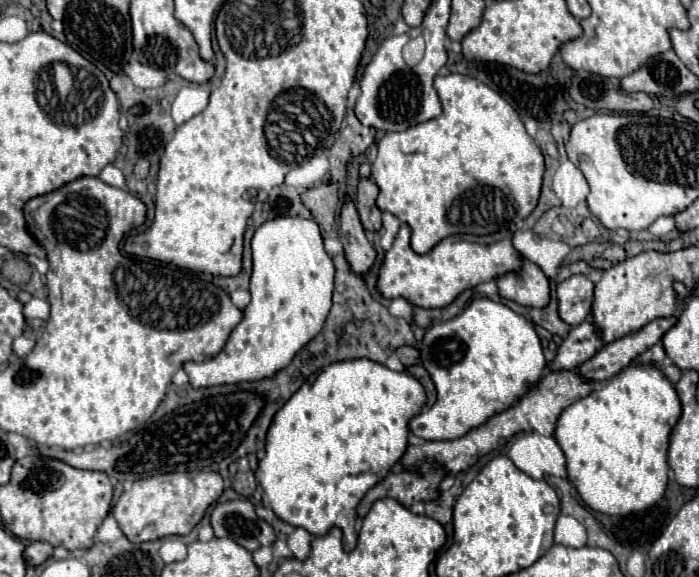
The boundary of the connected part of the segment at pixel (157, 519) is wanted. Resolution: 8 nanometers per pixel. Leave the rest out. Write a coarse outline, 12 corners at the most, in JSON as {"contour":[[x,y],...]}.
{"contour":[[217,472],[137,480],[113,508],[131,542],[187,536]]}

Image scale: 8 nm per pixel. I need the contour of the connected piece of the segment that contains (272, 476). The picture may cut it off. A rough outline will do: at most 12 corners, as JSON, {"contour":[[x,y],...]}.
{"contour":[[335,362],[277,412],[255,472],[273,512],[357,544],[425,388]]}

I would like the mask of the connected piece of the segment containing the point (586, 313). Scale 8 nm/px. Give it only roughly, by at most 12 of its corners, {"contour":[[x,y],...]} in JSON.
{"contour":[[583,274],[557,286],[559,316],[577,326],[591,316],[595,284]]}

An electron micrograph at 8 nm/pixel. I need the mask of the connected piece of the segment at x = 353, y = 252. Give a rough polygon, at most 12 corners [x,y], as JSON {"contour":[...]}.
{"contour":[[353,202],[343,204],[339,240],[351,272],[367,274],[377,252]]}

